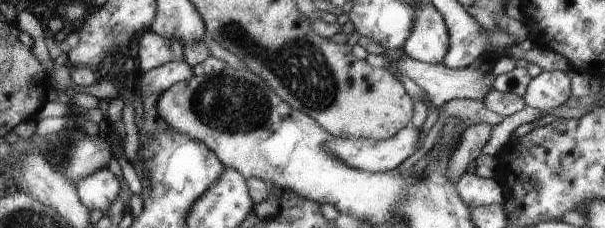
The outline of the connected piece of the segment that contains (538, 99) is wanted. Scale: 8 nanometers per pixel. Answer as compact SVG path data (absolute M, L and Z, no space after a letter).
M542 72L527 86L523 100L527 106L539 110L553 110L572 98L571 76L567 72Z

